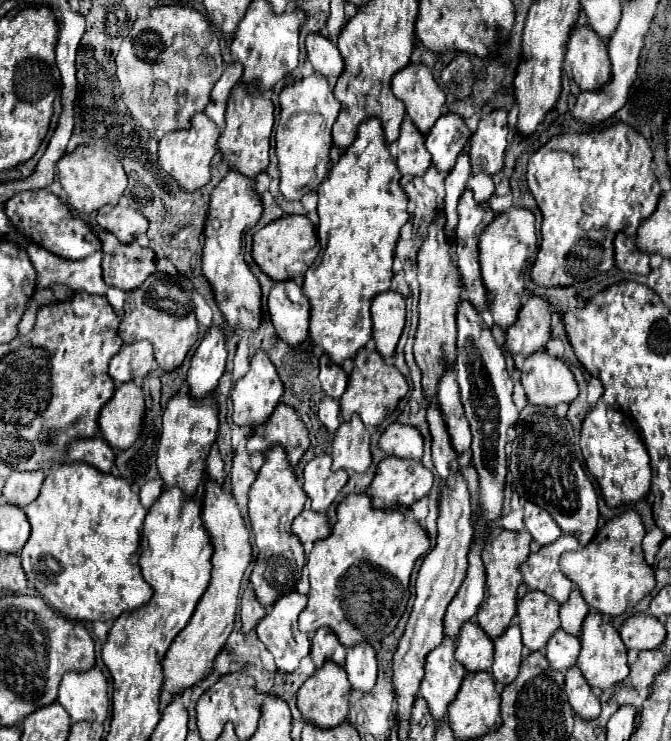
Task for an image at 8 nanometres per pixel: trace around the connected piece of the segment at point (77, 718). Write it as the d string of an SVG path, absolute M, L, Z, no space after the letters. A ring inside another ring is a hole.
M99 668L91 672L67 672L59 684L57 702L67 710L71 722L103 722L109 714L107 680Z

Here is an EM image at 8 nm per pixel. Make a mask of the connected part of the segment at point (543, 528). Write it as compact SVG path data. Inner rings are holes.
M525 502L525 528L539 546L551 544L561 536L555 520L551 520L551 516L543 512L543 508L531 502Z

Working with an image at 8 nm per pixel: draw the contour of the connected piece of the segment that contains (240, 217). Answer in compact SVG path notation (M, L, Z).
M229 170L229 174L215 186L209 200L209 216L205 224L203 248L203 276L209 280L215 302L223 312L227 324L233 324L237 334L241 330L255 332L261 326L261 288L259 280L249 270L243 258L243 236L251 230L263 214L261 196L255 190L255 180Z

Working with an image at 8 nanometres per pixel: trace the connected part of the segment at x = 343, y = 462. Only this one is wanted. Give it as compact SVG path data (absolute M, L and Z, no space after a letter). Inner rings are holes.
M353 416L351 422L341 422L335 432L333 444L333 470L347 470L363 474L371 466L371 450L369 450L369 432L359 416Z

